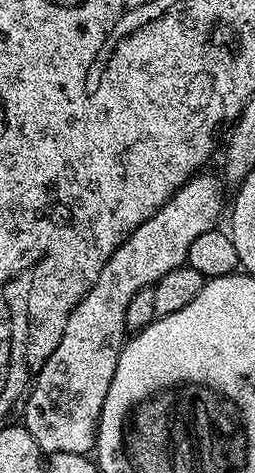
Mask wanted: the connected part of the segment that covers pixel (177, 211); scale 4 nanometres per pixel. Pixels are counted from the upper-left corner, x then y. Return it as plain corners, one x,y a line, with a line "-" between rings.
196,173
189,182
172,198
149,217
120,245
105,261
105,269
101,269
97,281
93,281
93,289
85,293
85,297
75,306
73,313
65,321
65,333
57,345
57,349
46,352
43,368
39,376
34,376
26,396
27,408
23,411
22,426
37,441
37,445
47,453
77,453
90,456
95,450
95,434
99,428
101,417
101,405
105,405
105,393
109,393
109,385
113,385
113,373
117,369
117,361
121,357
121,349
129,332
125,325
125,309
129,301
141,289
154,287
165,273
184,266
187,262
189,245
193,240
201,237
201,233
209,233
220,226
219,214
224,214
223,187
220,176
207,175
208,173

